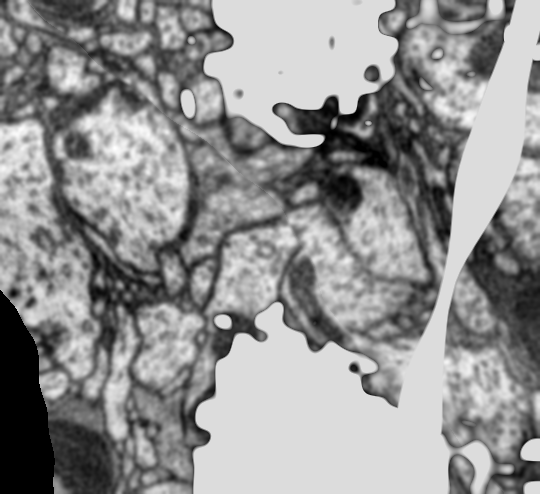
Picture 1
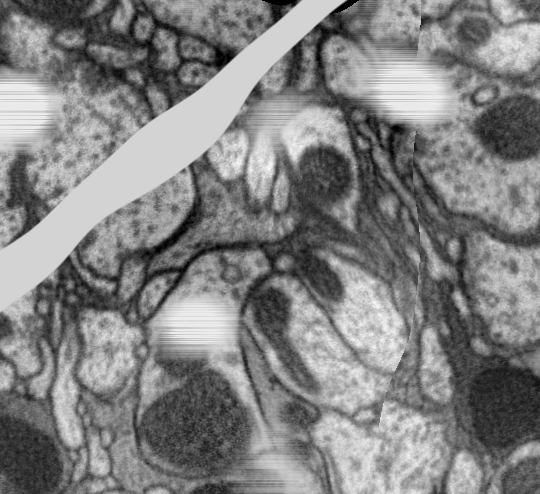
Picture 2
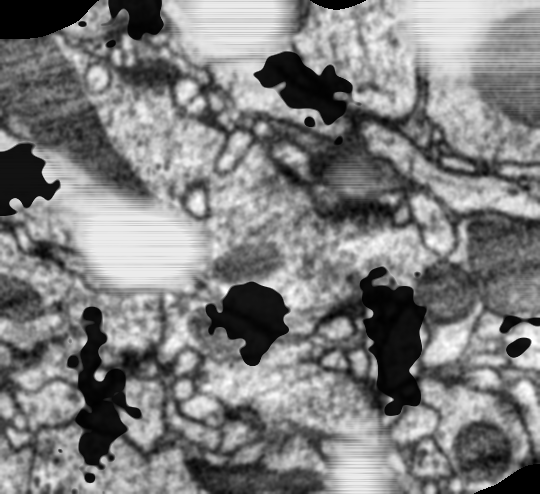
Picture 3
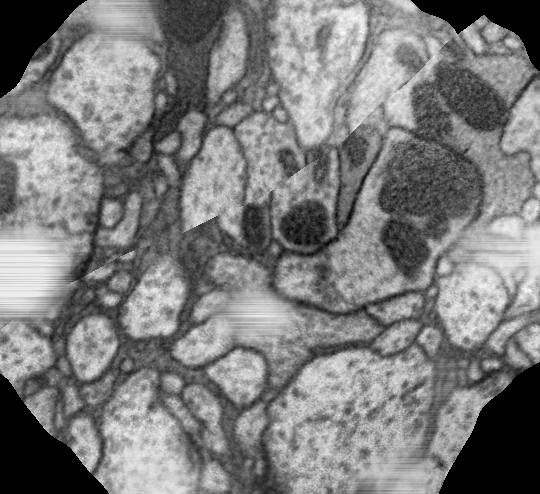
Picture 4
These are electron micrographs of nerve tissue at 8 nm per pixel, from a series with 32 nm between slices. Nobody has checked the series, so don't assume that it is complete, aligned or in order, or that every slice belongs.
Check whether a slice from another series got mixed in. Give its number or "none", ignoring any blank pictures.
3

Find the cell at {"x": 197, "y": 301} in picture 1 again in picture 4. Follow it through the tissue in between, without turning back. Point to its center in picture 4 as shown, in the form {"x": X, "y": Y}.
{"x": 411, "y": 305}

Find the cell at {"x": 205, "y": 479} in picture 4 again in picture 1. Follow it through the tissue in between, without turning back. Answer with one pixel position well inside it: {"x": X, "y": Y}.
{"x": 147, "y": 15}

